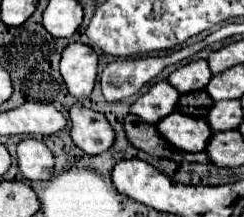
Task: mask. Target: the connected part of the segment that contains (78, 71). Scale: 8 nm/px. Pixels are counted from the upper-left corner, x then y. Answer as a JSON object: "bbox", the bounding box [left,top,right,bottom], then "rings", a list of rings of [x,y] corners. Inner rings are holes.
{"bbox":[60,42,98,100],"rings":[[[72,42],[62,50],[60,74],[64,78],[68,94],[76,100],[84,100],[90,96],[96,80],[96,68],[98,56],[88,44]]]}

